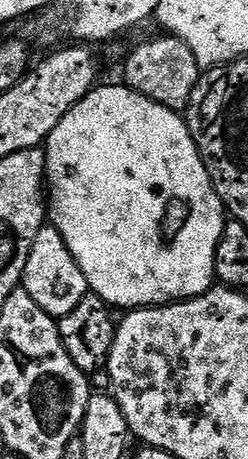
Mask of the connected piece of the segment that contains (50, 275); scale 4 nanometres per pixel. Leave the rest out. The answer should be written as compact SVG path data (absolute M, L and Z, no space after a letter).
M45 224L34 236L34 244L30 248L30 256L26 260L26 268L22 279L22 288L30 292L30 297L42 312L46 312L57 320L65 318L89 294L88 281L70 248L66 248L66 240L62 240L62 232L55 230L51 224Z

